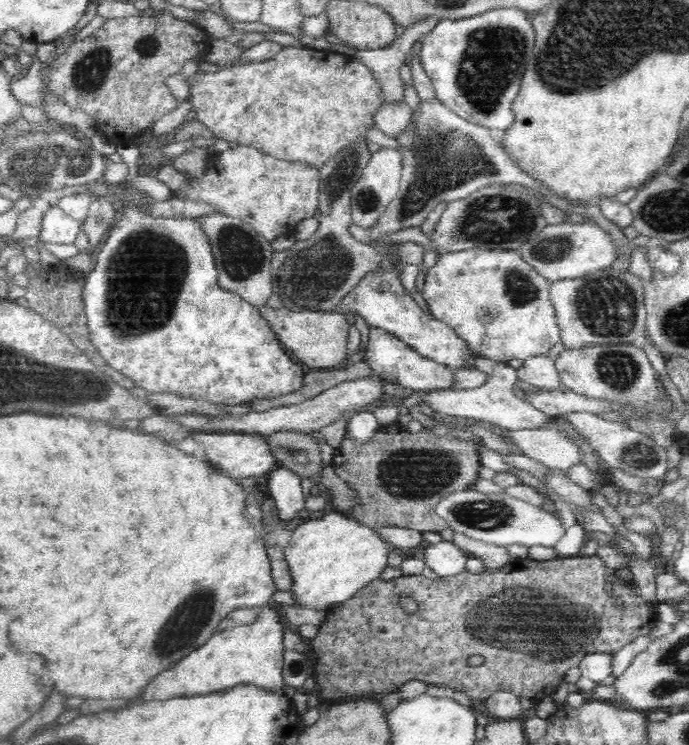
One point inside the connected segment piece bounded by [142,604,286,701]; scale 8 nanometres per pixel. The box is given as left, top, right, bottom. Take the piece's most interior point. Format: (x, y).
(253, 653)

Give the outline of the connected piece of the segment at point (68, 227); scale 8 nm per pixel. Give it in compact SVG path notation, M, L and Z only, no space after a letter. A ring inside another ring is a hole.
M52 205L43 214L40 234L34 238L24 239L24 246L36 246L40 242L75 244L82 224L83 221L68 216L58 205Z

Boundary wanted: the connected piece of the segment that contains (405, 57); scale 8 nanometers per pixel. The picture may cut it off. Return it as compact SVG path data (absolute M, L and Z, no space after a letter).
M436 20L418 21L388 46L376 50L356 50L352 58L358 59L371 70L380 83L382 94L388 103L406 103L400 67L409 60L410 50L419 38L434 28Z

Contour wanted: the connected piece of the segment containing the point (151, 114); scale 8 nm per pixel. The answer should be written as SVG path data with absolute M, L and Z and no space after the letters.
M166 11L157 16L106 19L92 36L67 47L51 72L50 87L68 106L78 108L95 118L96 128L108 142L126 146L135 142L140 132L148 131L157 120L184 102L171 94L167 78L180 72L186 62L200 59L210 45L211 37L206 31L193 22L178 19Z

